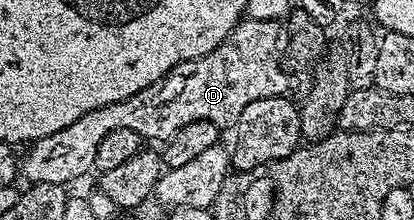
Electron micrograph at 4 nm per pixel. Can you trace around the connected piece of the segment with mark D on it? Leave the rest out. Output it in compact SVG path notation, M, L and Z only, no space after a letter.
M242 19L238 25L233 28L231 31L231 35L227 35L227 39L223 39L223 43L219 43L219 47L215 47L215 51L207 51L207 55L203 55L199 59L191 59L190 61L184 61L183 63L179 63L169 74L165 77L162 77L161 80L156 81L155 83L151 83L151 87L143 87L143 91L139 91L135 95L131 95L127 99L123 99L119 103L107 103L107 107L99 107L98 109L92 109L91 111L87 111L84 113L79 119L75 119L75 123L71 123L71 127L63 127L63 131L55 131L55 135L47 135L43 139L39 139L38 141L32 142L28 146L29 154L26 157L23 157L23 177L26 177L26 182L38 185L39 183L55 183L56 185L68 186L70 184L69 181L73 181L76 177L81 177L85 172L90 172L93 169L93 164L95 163L95 151L99 151L99 143L103 143L103 138L106 135L111 135L111 131L119 131L122 129L123 131L135 131L135 135L139 135L146 142L149 143L157 143L153 141L158 141L158 143L164 143L169 140L170 137L174 137L179 131L183 131L183 127L187 127L187 123L195 123L196 121L210 121L211 123L215 123L219 127L225 127L225 125L229 125L229 127L236 126L237 120L239 119L239 115L243 111L243 107L247 107L247 103L255 103L255 99L271 99L272 97L283 97L286 96L290 92L289 90L289 73L285 70L285 65L281 60L286 60L287 57L287 46L285 43L285 27L281 21L268 21L267 19Z

